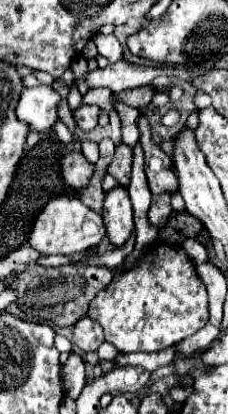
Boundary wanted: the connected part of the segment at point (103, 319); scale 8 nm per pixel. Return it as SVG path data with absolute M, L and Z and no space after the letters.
M154 240L146 246L142 258L134 264L134 268L116 274L112 278L112 284L108 284L108 288L94 296L88 316L104 328L106 340L112 342L118 352L158 352L182 342L208 322L208 296L204 284L196 274L194 262L186 252L182 252L182 246Z

